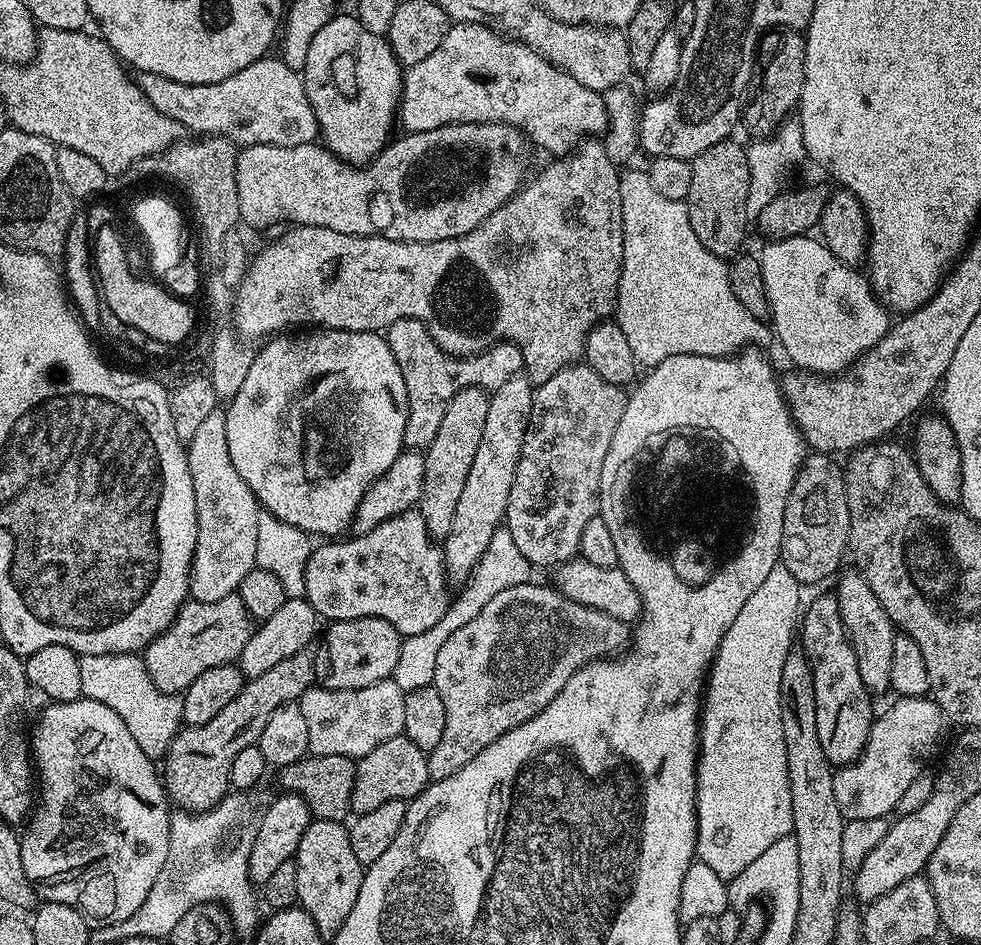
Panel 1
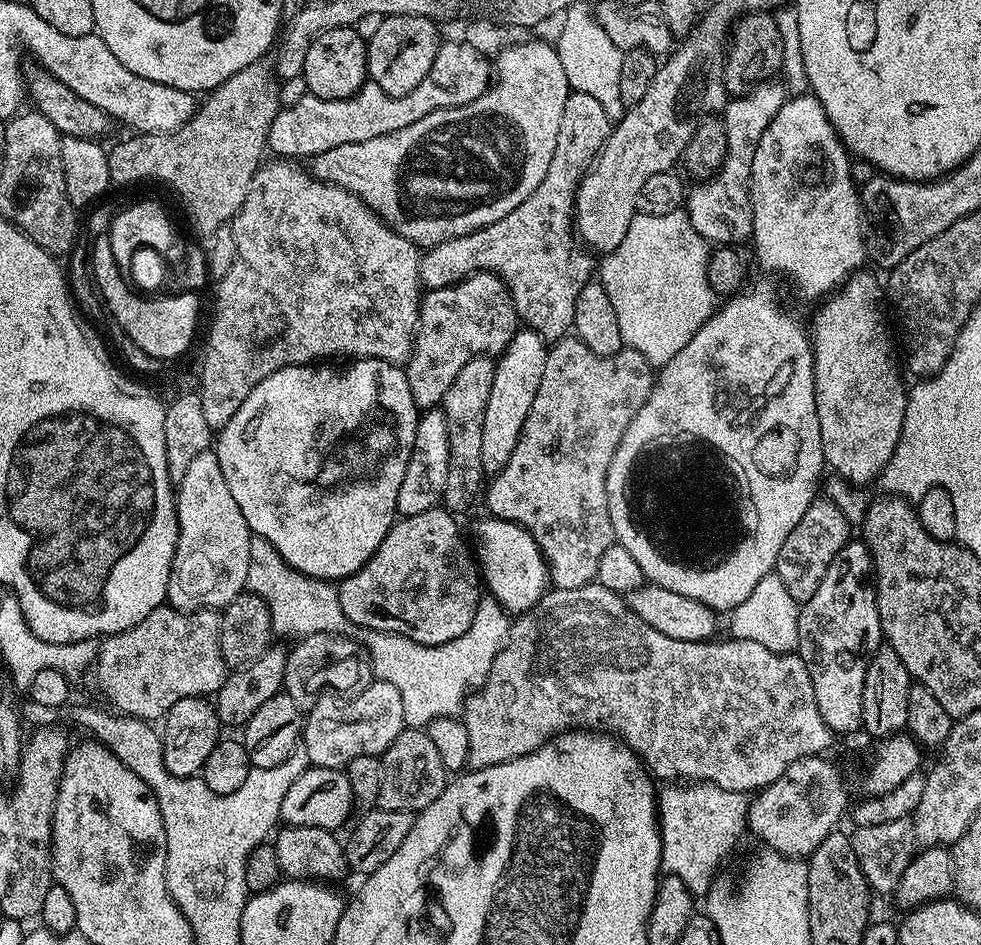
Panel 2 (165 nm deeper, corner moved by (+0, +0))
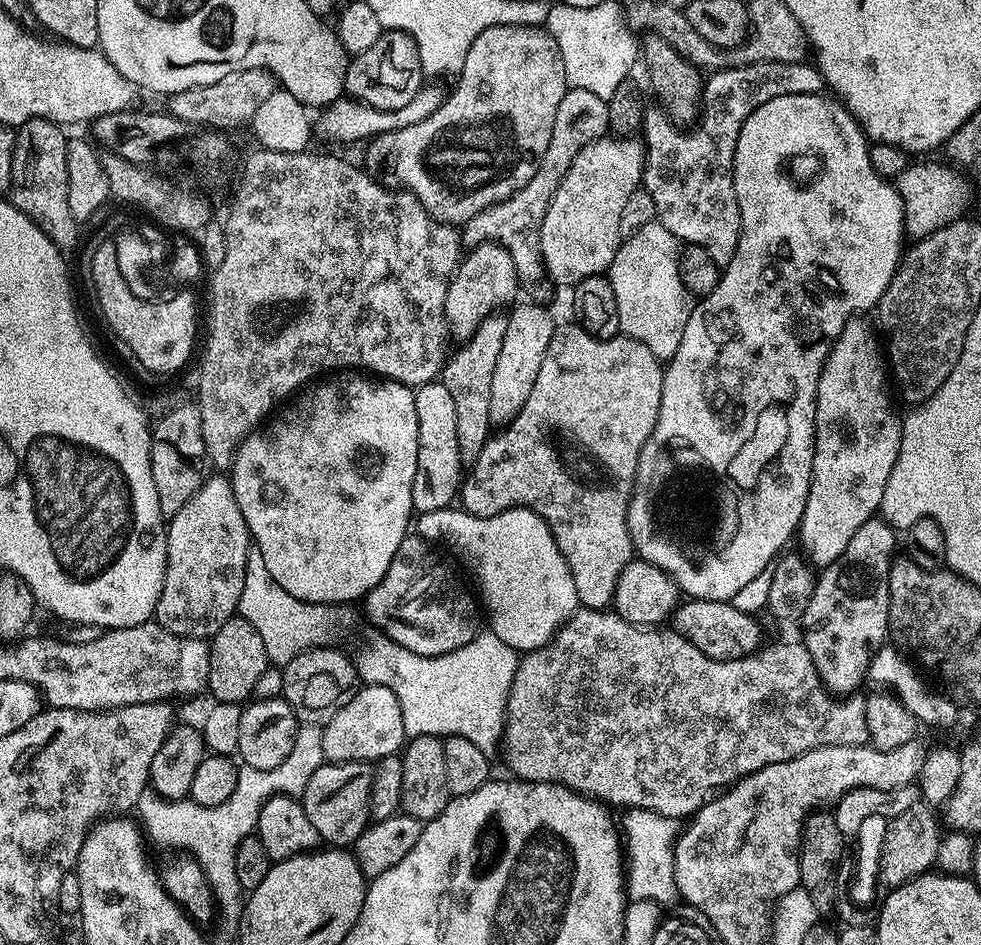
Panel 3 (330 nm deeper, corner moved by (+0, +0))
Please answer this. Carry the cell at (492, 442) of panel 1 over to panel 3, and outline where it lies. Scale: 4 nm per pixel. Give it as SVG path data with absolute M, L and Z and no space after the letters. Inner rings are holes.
M519 304L507 313L506 335L494 366L494 378L490 378L490 418L496 426L507 424L526 406L526 398L530 398L530 390L534 390L534 381L542 367L542 358L546 358L546 346L550 346L550 338L554 338L558 327L542 305Z

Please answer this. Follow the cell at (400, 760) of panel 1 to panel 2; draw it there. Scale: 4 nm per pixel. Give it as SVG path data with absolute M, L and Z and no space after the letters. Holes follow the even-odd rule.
M407 726L403 728L398 734L398 738L394 738L394 742L390 742L388 749L382 753L380 765L382 766L382 784L379 787L376 802L377 807L386 810L418 813L426 806L430 806L430 802L434 802L434 798L438 798L438 794L442 794L445 784L450 780L450 773L442 766L442 757L438 754L438 749L434 747L434 742L430 742L427 731L422 728Z

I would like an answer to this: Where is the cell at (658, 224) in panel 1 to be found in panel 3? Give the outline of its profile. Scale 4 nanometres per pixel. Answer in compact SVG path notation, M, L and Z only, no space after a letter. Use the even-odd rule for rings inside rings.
M658 222L647 224L642 226L642 230L638 230L638 234L625 236L621 239L620 249L614 254L612 265L608 267L606 273L610 286L614 286L614 302L618 302L618 322L620 323L621 333L627 336L629 340L642 342L642 346L646 346L646 350L650 350L650 354L654 354L661 362L667 362L672 359L674 354L678 354L678 346L682 346L682 330L686 330L686 322L690 322L690 314L692 313L692 305L694 303L692 293L686 290L686 286L680 277L681 247L681 241L677 240L674 234L670 234L670 230L666 230L666 226L662 226Z

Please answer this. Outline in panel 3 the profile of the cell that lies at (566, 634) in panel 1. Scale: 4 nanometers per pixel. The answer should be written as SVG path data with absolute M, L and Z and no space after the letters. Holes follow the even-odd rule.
M581 607L575 615L571 617L563 628L557 633L555 639L551 641L545 648L539 648L533 652L526 652L520 656L520 665L514 674L514 682L512 689L508 691L508 710L504 722L504 738L502 741L502 753L504 752L505 760L508 762L508 768L513 777L522 780L533 780L534 782L546 782L547 784L560 784L564 788L570 788L574 792L580 793L585 798L591 798L603 802L605 805L613 806L617 804L620 810L627 810L630 808L645 808L651 812L657 812L660 816L670 816L673 818L691 818L696 815L701 806L708 803L712 799L717 790L727 789L729 786L736 783L736 781L749 776L751 772L762 770L771 764L777 764L783 760L789 760L795 756L800 756L804 752L809 752L815 748L822 746L854 746L855 744L868 743L868 730L866 728L866 706L864 705L865 697L860 694L848 694L843 698L837 698L829 691L829 687L825 684L819 670L816 668L814 662L810 658L808 649L804 647L803 643L796 642L796 644L776 644L773 648L768 646L763 647L754 656L747 656L741 660L712 660L706 654L702 654L702 650L698 650L695 646L687 640L686 637L681 636L675 630L669 632L660 632L659 627L656 626L641 626L638 624L631 624L626 622L622 617L616 615L612 610L601 610L598 608Z

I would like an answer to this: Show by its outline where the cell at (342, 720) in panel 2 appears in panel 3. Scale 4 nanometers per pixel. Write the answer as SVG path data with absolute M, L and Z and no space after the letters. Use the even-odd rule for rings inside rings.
M364 684L322 725L322 750L325 761L345 764L348 760L379 762L384 756L397 755L406 743L402 726L402 706L386 686Z

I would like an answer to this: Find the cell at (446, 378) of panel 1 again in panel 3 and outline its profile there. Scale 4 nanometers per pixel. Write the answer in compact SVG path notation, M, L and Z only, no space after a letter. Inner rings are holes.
M489 242L477 244L469 252L472 253L469 256L467 253L461 259L456 273L452 276L444 307L451 335L460 336L459 338L472 336L480 323L499 309L496 308L499 304L511 305L517 299L515 296L518 277L510 250L506 250L500 244Z

